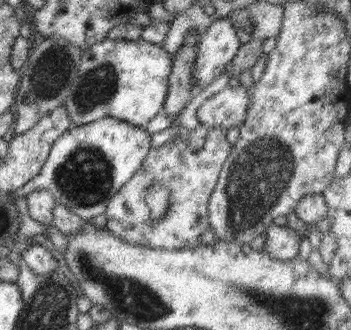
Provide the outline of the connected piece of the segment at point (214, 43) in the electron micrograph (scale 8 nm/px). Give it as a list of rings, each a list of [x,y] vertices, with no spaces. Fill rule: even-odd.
[[[230,17],[215,21],[199,34],[198,57],[192,76],[196,84],[204,89],[210,86],[236,57],[242,43],[234,30]]]

